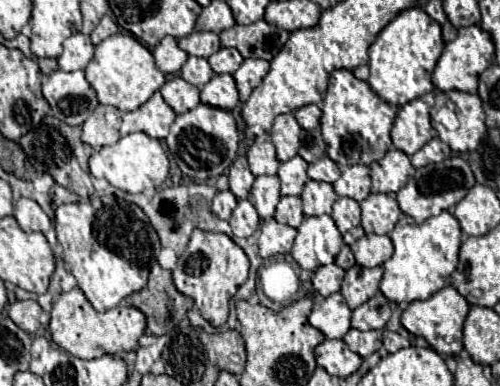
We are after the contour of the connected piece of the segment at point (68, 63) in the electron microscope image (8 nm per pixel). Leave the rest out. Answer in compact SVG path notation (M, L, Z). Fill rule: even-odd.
M75 33L63 43L63 53L57 57L59 69L63 71L77 71L85 69L87 63L93 59L95 45L91 43L89 35Z

